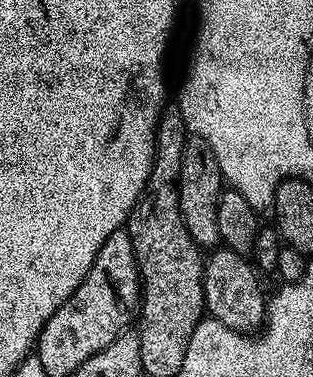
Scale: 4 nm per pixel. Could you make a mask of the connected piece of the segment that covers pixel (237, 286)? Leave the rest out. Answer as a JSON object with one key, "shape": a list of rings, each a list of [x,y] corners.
{"shape":[[[217,247],[204,263],[204,304],[207,312],[235,333],[255,334],[266,320],[266,293],[260,290],[257,270],[247,265],[241,254],[227,247]]]}

